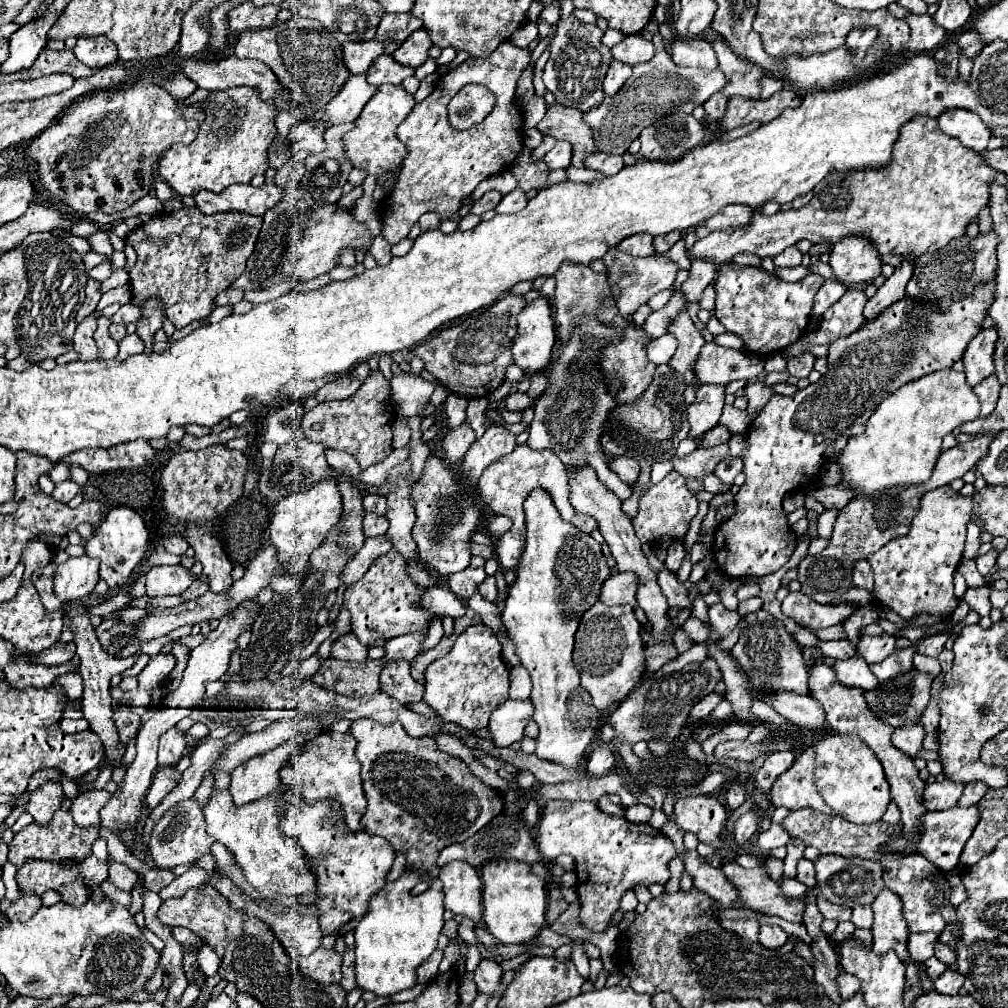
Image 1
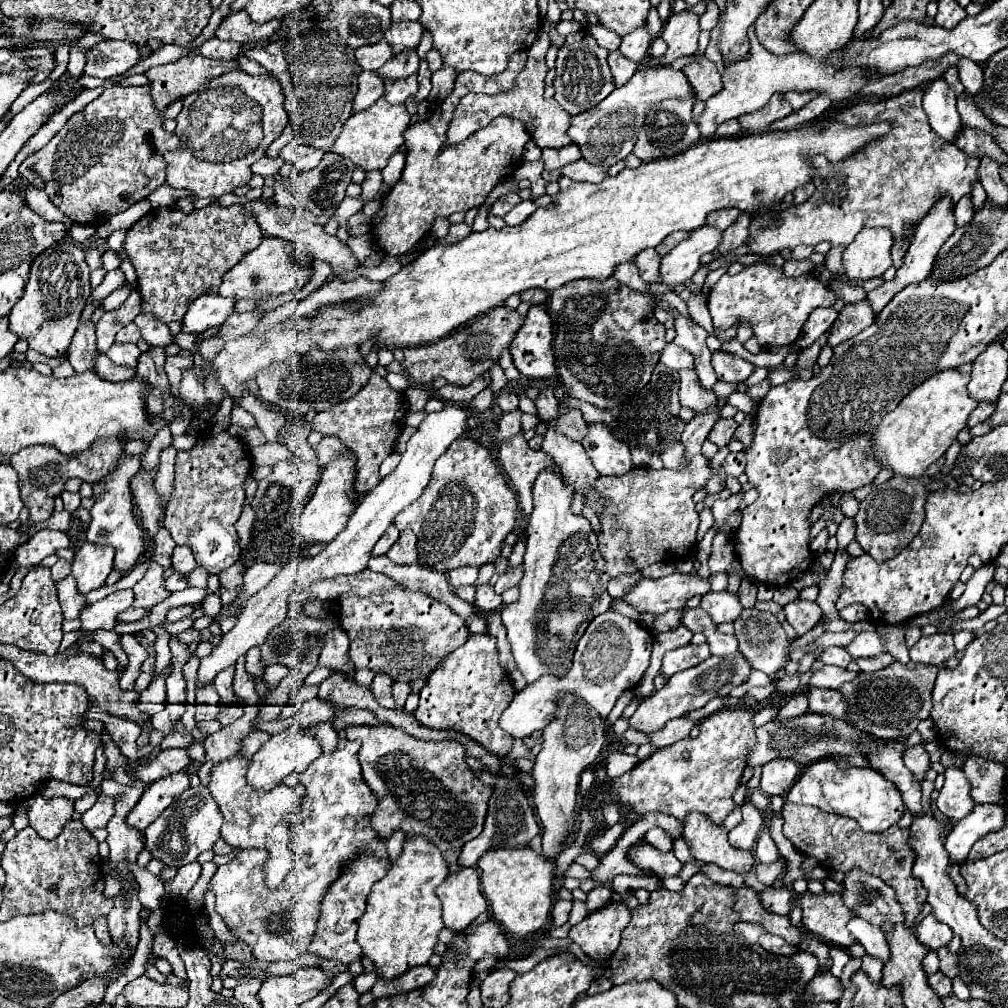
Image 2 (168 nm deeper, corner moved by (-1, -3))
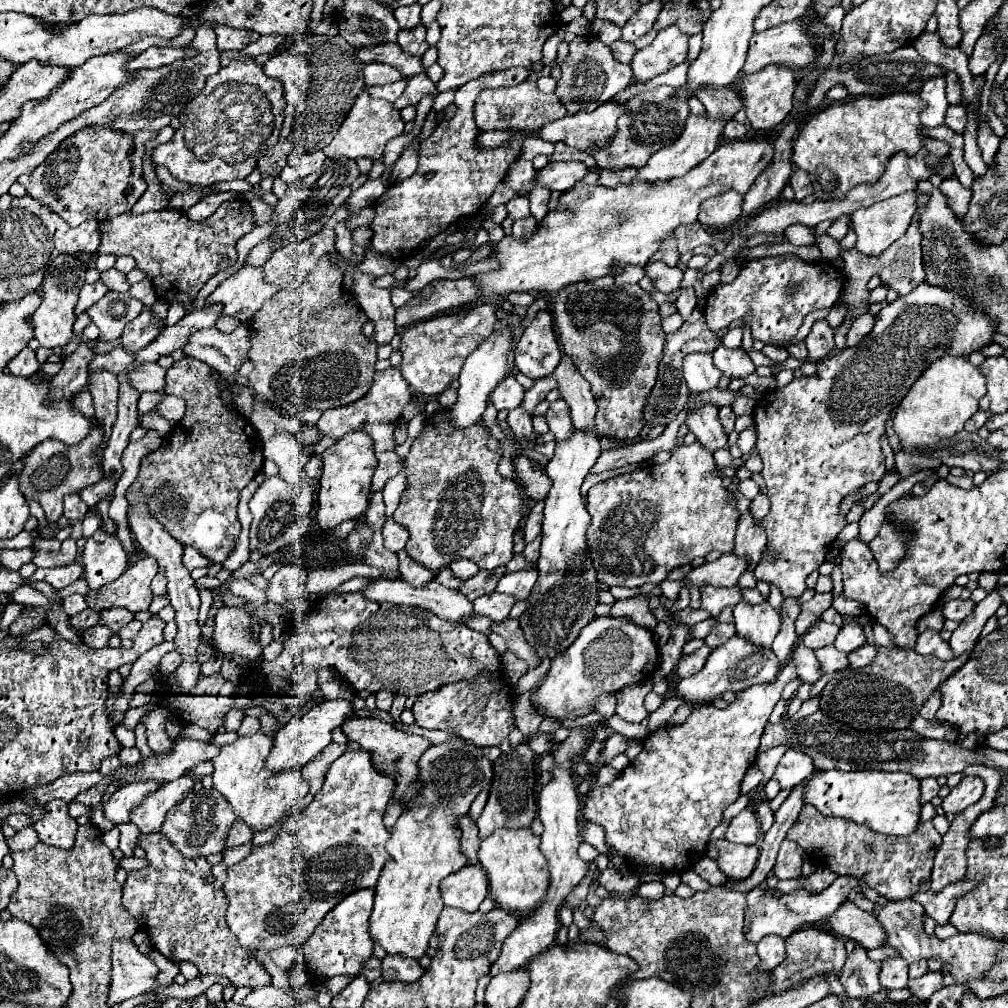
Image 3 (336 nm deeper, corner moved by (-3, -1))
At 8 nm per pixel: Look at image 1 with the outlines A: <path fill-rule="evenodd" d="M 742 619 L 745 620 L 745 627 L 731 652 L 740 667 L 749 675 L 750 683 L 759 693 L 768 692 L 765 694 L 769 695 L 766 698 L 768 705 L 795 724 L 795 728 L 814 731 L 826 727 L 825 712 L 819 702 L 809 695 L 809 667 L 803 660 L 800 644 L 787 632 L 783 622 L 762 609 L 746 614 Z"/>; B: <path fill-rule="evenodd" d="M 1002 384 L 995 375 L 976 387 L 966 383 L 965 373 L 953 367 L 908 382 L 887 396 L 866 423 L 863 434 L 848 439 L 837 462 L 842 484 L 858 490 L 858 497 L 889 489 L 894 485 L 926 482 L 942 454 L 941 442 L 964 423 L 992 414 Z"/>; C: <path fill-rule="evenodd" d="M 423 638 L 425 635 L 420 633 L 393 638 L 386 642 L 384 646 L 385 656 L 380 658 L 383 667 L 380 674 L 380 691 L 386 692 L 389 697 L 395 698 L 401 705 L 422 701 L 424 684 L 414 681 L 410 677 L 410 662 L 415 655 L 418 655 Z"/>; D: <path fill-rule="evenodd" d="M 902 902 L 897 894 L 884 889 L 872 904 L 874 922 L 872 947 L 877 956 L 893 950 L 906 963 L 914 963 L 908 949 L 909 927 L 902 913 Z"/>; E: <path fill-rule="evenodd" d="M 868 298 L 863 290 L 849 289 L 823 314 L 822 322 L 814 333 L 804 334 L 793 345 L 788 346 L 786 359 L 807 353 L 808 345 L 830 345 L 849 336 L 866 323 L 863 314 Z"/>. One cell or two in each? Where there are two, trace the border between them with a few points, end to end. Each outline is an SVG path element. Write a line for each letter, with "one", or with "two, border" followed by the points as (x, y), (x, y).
A: two, border (769, 695), (780, 690), (789, 690), (808, 695)
B: two, border (973, 387), (972, 389), (979, 402), (979, 416)
C: two, border (409, 663), (405, 659), (397, 659), (388, 662), (384, 667)
D: one
E: one

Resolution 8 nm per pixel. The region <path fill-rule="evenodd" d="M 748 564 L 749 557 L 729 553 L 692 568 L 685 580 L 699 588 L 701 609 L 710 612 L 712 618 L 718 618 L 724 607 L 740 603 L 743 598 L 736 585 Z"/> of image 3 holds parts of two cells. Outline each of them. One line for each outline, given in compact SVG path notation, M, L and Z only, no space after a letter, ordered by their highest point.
M723 554L715 561L706 561L703 565L692 568L685 580L697 588L705 584L715 587L736 587L748 564L750 559L747 556Z
M705 584L699 590L701 609L710 612L712 618L718 618L724 607L735 606L743 600L738 587L715 587Z

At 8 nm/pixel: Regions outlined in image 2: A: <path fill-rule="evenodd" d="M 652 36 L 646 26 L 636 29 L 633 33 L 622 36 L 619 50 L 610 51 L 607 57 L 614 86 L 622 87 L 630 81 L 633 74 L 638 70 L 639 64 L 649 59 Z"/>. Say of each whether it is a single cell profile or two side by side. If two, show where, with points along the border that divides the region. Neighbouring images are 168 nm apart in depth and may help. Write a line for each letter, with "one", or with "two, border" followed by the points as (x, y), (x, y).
A: two, border (619, 49), (624, 56), (638, 64)

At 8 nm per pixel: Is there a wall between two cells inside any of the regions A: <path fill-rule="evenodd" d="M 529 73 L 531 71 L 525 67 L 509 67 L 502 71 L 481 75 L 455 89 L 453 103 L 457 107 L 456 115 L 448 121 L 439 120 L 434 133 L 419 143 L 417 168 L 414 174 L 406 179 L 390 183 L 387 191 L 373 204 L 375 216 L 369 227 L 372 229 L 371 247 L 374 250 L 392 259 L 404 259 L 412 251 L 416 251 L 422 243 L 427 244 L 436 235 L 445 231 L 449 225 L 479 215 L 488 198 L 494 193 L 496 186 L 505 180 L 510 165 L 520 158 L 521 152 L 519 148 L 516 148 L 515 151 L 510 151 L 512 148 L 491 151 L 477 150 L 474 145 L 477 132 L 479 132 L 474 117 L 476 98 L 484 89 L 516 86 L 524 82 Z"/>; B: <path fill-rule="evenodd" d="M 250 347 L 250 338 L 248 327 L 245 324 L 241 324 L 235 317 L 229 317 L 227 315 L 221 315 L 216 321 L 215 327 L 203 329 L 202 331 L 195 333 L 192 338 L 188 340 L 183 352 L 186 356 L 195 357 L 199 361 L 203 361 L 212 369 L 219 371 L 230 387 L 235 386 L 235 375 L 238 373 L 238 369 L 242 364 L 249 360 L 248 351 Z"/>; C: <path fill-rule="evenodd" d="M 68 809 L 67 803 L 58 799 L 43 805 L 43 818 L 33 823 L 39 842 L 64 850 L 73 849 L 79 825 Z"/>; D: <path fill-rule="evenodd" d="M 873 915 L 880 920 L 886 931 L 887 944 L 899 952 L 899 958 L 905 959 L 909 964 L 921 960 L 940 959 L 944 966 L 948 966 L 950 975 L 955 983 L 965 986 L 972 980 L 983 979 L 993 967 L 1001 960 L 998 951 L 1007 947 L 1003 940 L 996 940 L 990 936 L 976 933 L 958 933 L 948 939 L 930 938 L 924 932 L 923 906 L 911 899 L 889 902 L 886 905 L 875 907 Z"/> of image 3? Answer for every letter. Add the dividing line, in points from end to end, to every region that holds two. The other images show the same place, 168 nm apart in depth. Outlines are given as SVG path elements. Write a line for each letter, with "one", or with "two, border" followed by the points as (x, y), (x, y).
A: one
B: two, border (240, 324), (226, 333), (214, 328)
C: one
D: one

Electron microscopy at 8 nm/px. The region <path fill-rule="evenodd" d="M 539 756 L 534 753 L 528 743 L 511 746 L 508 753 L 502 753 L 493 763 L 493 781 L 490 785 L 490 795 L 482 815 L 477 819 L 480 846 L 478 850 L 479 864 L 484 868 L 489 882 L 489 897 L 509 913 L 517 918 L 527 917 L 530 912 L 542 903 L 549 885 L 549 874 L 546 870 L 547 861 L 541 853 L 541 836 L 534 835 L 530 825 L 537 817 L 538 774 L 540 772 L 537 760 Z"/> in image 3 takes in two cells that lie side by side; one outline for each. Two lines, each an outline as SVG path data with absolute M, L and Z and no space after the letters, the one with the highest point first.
M523 742L518 746L511 746L508 753L502 753L494 761L490 795L488 795L482 815L476 821L480 840L486 839L501 828L525 829L531 827L530 825L537 817L537 780L540 772L537 765L538 757L528 743Z
M501 828L486 839L481 839L478 858L489 882L489 897L517 918L527 917L542 903L549 885L547 861L540 850L541 836L534 835L532 829Z

